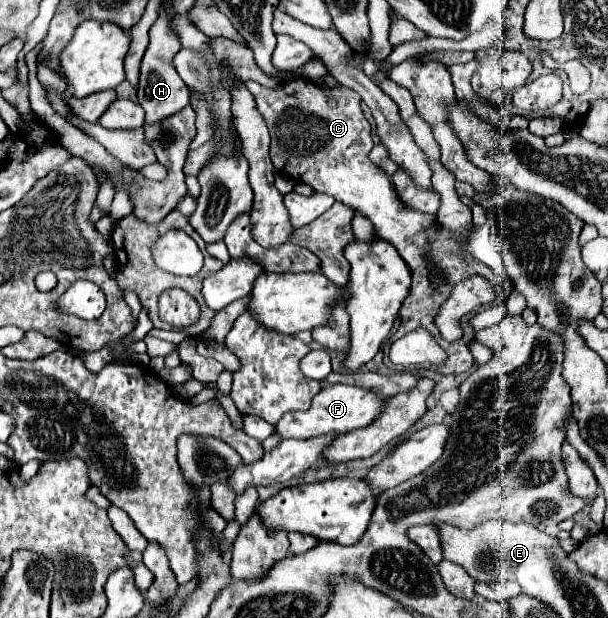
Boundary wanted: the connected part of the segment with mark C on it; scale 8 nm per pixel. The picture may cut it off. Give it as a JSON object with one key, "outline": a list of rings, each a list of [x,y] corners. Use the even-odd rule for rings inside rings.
{"outline":[[[293,78],[287,84],[281,84],[279,88],[263,88],[261,84],[249,80],[247,88],[255,96],[257,108],[267,122],[267,128],[271,134],[271,160],[273,160],[277,172],[285,172],[293,180],[309,184],[315,192],[333,196],[337,202],[353,208],[357,214],[371,220],[379,238],[391,242],[397,248],[397,252],[401,254],[401,258],[407,262],[407,266],[411,268],[413,282],[409,288],[409,296],[407,296],[407,300],[403,300],[403,308],[399,310],[401,326],[391,336],[391,340],[405,336],[405,332],[415,330],[415,326],[427,328],[437,338],[439,334],[437,334],[433,318],[437,316],[441,304],[449,298],[449,294],[457,282],[461,282],[469,276],[475,276],[477,272],[465,272],[465,260],[459,256],[459,250],[461,250],[459,240],[451,232],[447,232],[445,228],[435,224],[435,216],[413,212],[413,210],[405,208],[405,204],[399,200],[397,192],[393,190],[391,178],[369,160],[367,154],[373,148],[374,142],[371,126],[361,112],[361,96],[355,94],[351,88],[343,86],[337,94],[337,106],[329,106],[327,96],[315,84],[307,82],[305,78]]]}

